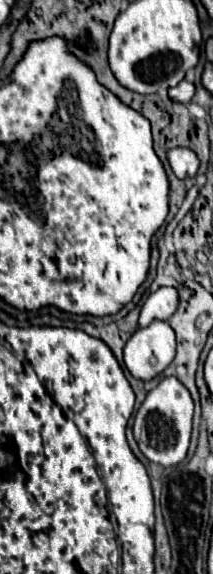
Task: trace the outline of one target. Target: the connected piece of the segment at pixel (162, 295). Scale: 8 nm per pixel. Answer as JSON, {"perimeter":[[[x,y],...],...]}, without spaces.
{"perimeter":[[[159,288],[145,300],[141,314],[139,314],[139,326],[145,328],[153,320],[169,320],[173,312],[177,310],[179,298],[175,288]]]}

